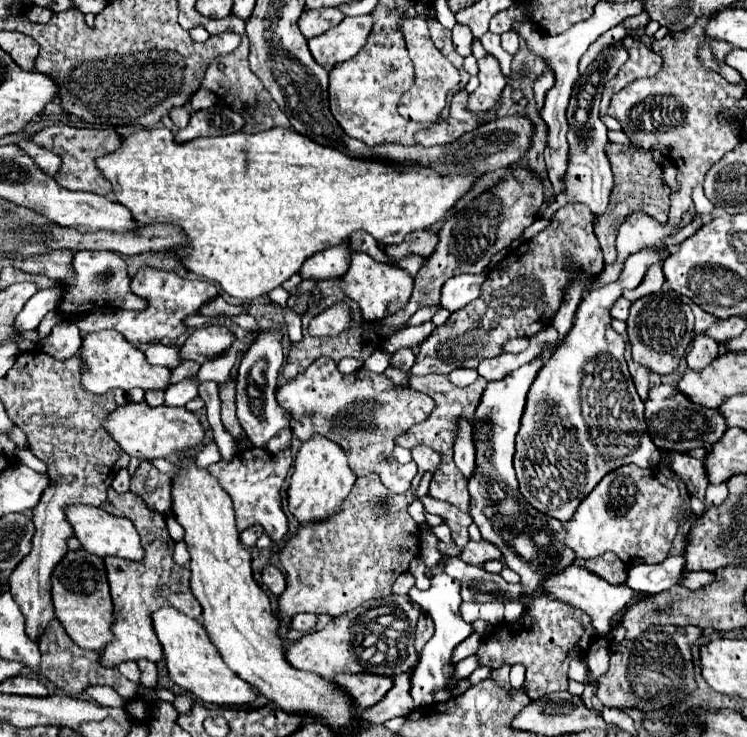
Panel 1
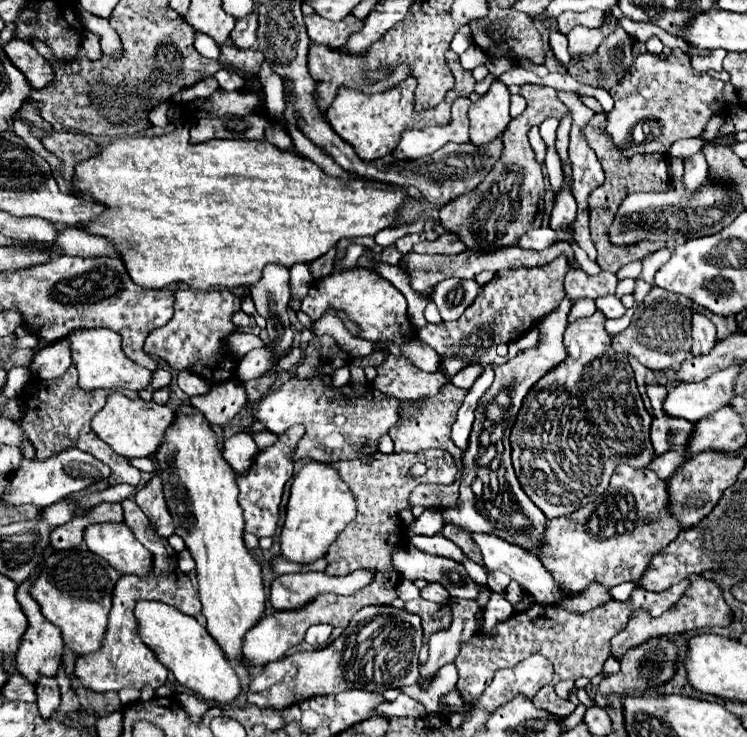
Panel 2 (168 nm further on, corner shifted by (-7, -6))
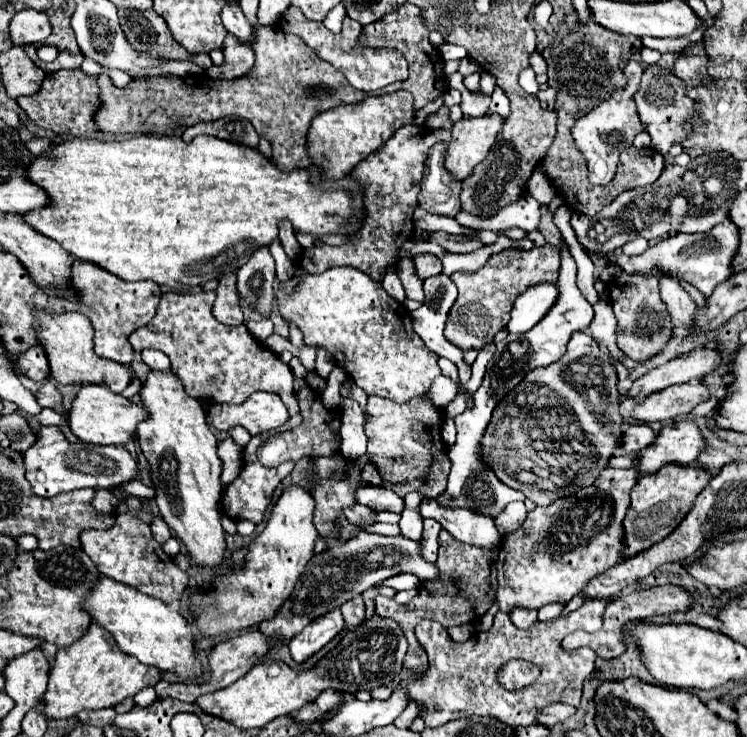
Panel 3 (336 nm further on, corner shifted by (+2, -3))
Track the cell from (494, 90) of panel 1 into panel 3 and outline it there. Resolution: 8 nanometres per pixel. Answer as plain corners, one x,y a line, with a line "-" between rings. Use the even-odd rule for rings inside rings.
501,116
463,118
453,124
453,138
445,156
447,172
459,182
471,176
473,168
485,160
501,126

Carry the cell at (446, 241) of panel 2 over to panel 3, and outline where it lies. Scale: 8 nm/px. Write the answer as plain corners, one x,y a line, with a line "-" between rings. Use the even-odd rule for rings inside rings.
447,236
443,242
447,252
473,252
483,246
479,238
463,238
463,236

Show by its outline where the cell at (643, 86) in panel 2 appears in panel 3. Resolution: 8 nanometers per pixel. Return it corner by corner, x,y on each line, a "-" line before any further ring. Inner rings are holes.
629,62
625,66
625,76
627,76
627,86
621,90
615,90
611,94
609,100
605,100
603,104
599,104
597,108
593,108
589,114
585,114
583,118
579,118
573,128
571,128
571,136
575,146
581,150
581,154
585,156
587,162
587,178
591,184
609,184
617,162
619,162
619,152
627,146
633,144
635,134
643,132
643,126
639,126
639,114
635,108
635,100
633,94
639,88
639,80
643,74
643,66
639,62

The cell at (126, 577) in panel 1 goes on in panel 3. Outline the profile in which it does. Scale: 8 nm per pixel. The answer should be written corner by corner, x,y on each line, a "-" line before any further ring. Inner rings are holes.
91,624
83,638
67,648
59,648
55,664
49,670
49,686
43,694
43,716
47,720
65,720
77,716
81,710
101,710
135,696
141,688
155,686
161,680
157,668
145,666
139,660
119,652
105,628

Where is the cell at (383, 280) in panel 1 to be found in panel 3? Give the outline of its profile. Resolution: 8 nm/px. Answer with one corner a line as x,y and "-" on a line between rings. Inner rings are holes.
351,266
329,268
323,274
303,274
293,276
287,282
279,282
277,288
277,306
279,314
287,324
295,324
303,332
303,342
307,346
327,350
335,364
341,362
347,376
361,386
369,396
381,396
395,402
409,402
415,396
423,396
431,382
441,374
437,360
439,356
431,352
423,340
411,330
411,318
403,304
391,298
383,286
371,280
367,274
359,272

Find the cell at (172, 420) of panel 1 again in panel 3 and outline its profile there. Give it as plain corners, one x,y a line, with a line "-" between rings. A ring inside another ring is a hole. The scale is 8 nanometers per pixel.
89,384
81,386
77,396
71,402
71,408
67,412
69,428
81,442
93,442
93,444
113,444
113,446
125,446
133,440
135,428
141,420
147,418
147,412
141,404
133,404
121,394
111,392
109,388

